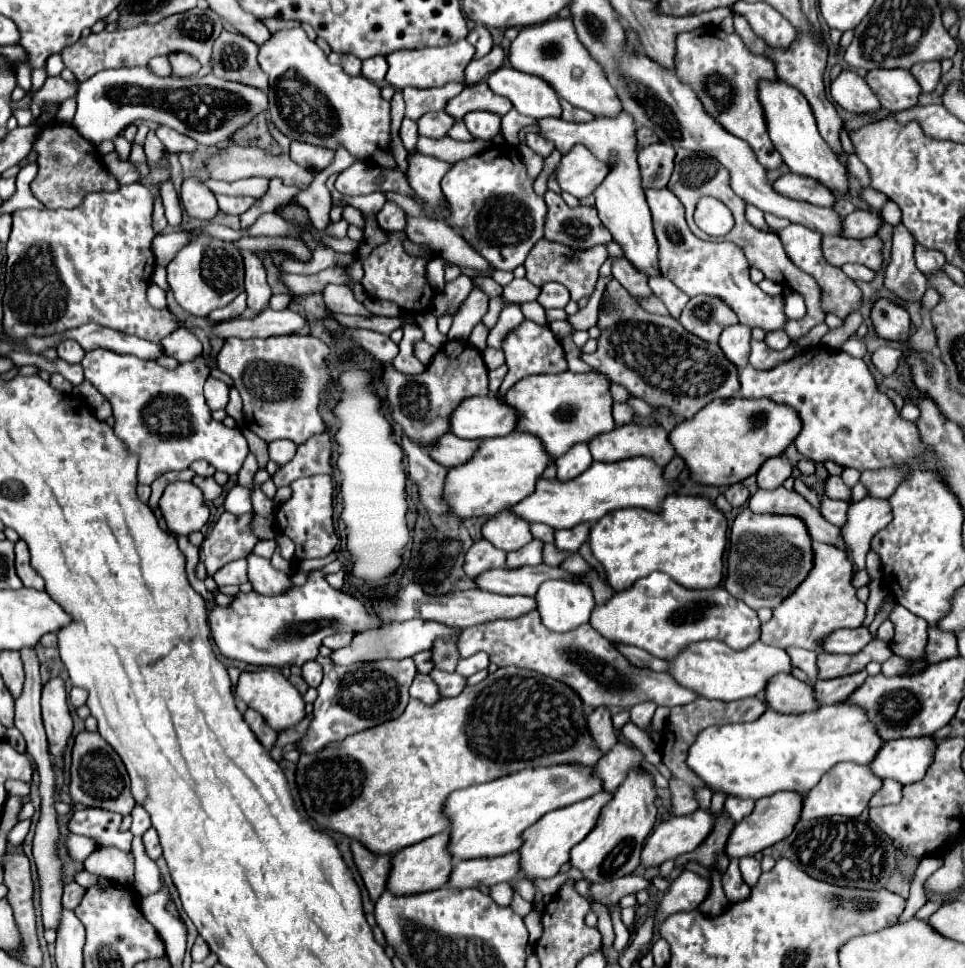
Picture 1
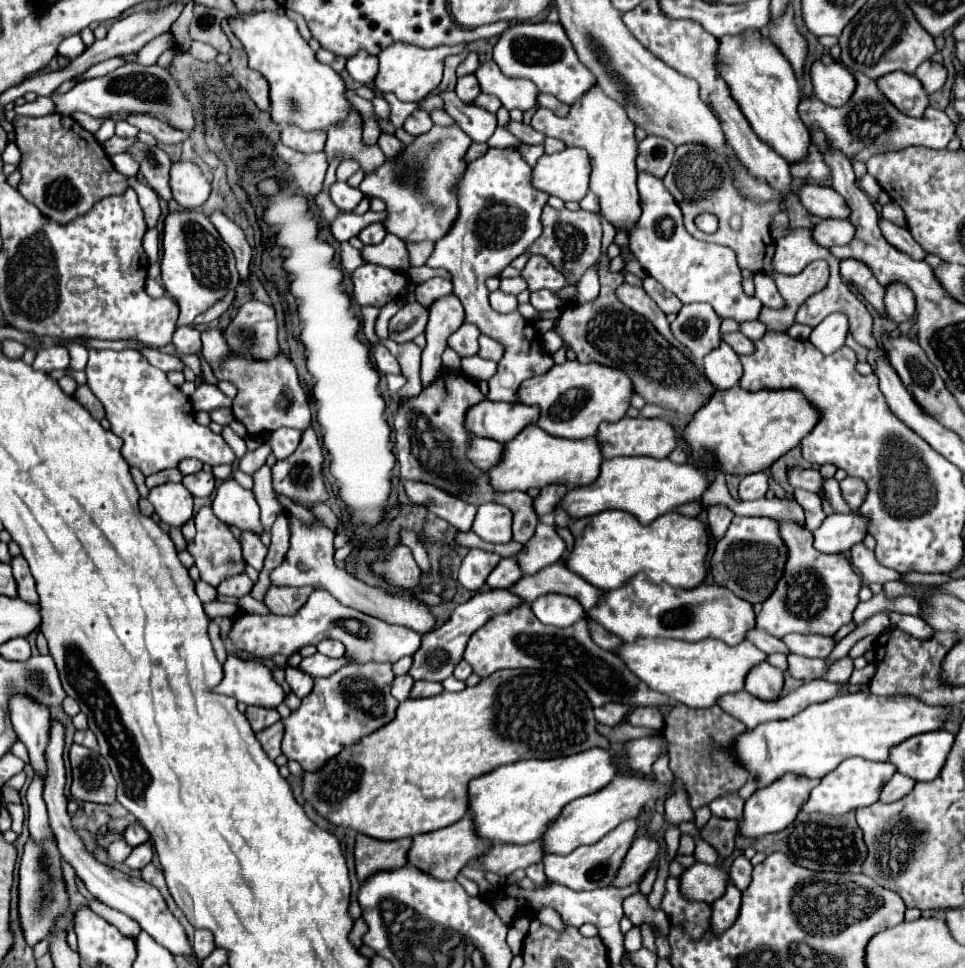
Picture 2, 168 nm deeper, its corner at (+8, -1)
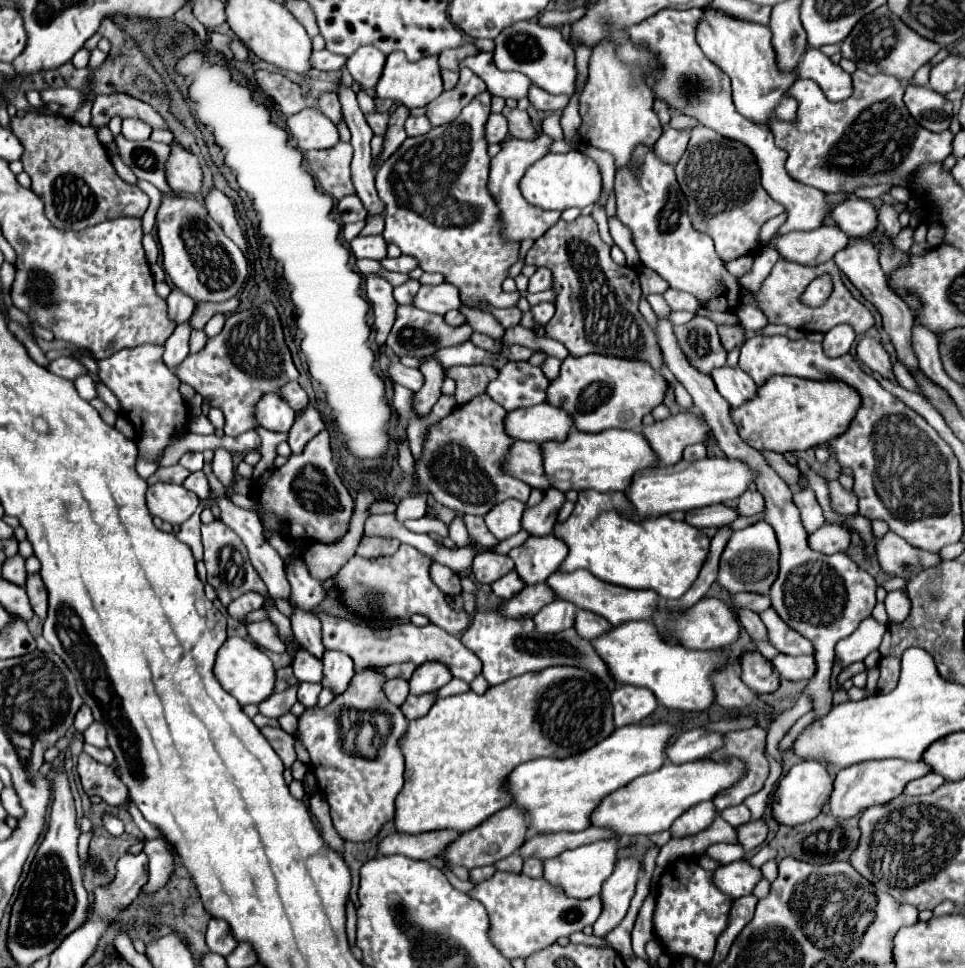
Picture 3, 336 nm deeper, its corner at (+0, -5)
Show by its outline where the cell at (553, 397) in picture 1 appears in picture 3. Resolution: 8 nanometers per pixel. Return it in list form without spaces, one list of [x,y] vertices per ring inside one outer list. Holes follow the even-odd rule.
[[[601,354],[581,358],[569,356],[563,360],[559,376],[547,388],[547,402],[571,414],[575,430],[593,434],[609,428],[639,430],[643,416],[663,402],[667,388],[665,378],[641,360],[623,360]]]

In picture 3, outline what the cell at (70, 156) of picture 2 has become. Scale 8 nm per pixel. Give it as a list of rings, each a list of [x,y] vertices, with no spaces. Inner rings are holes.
[[[25,114],[23,118],[11,118],[11,130],[19,138],[25,148],[23,166],[25,172],[31,176],[31,190],[43,200],[45,216],[51,220],[55,228],[61,230],[85,230],[99,222],[117,218],[117,216],[135,216],[141,218],[149,206],[149,198],[137,186],[127,184],[115,172],[105,146],[99,142],[95,128],[81,126],[73,120],[63,116],[39,116],[39,114]]]

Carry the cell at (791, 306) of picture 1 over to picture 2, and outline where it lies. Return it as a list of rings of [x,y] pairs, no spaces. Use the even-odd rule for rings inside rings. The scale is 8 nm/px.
[[[763,273],[754,276],[755,293],[754,296],[763,300],[765,306],[769,308],[783,308],[783,298],[777,290],[774,280]]]

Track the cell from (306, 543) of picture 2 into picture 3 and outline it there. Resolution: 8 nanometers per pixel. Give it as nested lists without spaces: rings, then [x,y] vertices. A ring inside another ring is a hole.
[[[301,556],[293,558],[285,566],[285,574],[291,584],[291,596],[289,596],[291,604],[313,610],[327,598],[327,590],[323,588],[323,582],[311,576],[311,572]]]

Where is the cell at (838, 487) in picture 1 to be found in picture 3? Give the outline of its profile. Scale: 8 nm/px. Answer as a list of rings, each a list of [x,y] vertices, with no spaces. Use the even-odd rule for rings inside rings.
[[[763,452],[765,460],[769,462],[769,466],[791,486],[791,488],[799,488],[799,480],[801,480],[801,470],[793,464],[789,464],[781,454],[775,452]]]

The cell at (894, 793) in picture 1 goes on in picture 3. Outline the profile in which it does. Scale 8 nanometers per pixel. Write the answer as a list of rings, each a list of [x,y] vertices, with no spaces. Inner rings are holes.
[[[927,774],[923,778],[917,778],[917,780],[911,780],[903,794],[909,794],[909,796],[917,796],[917,794],[927,794],[927,792],[933,792],[937,786],[941,786],[945,780],[939,776],[939,774]]]

